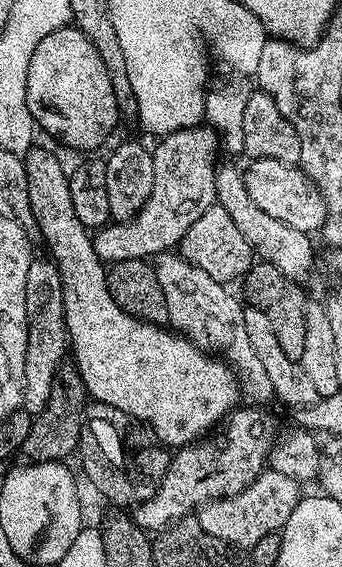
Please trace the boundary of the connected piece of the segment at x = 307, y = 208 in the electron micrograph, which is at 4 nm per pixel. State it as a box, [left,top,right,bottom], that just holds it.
[243,159,326,233]

